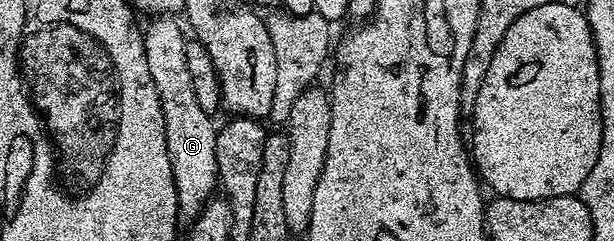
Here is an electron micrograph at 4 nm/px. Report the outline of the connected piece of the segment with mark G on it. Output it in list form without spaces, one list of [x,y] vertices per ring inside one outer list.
[[[154,16],[144,26],[144,56],[148,56],[148,73],[152,76],[152,84],[156,84],[156,92],[160,96],[160,108],[164,112],[164,132],[168,140],[168,160],[172,160],[172,176],[176,180],[176,200],[178,216],[183,223],[189,224],[197,218],[206,203],[215,197],[219,189],[218,169],[216,168],[216,122],[211,115],[200,108],[196,101],[196,92],[192,88],[192,76],[188,76],[188,63],[184,57],[187,35],[182,35],[183,23],[177,22],[174,16]]]

